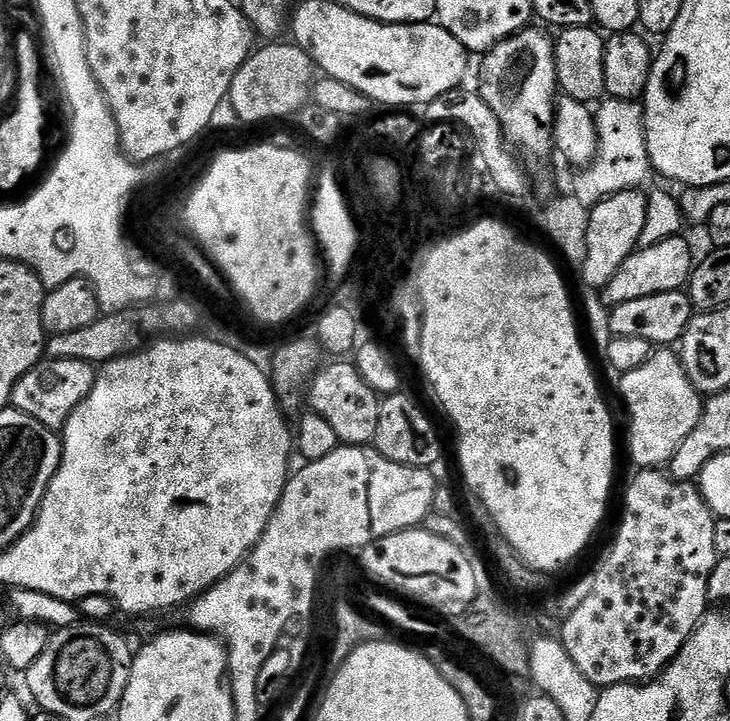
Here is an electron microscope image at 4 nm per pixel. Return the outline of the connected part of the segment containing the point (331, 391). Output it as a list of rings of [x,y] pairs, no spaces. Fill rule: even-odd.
[[[355,363],[328,364],[313,375],[307,385],[311,411],[316,412],[334,430],[337,441],[344,446],[368,446],[376,439],[381,397],[360,377]]]

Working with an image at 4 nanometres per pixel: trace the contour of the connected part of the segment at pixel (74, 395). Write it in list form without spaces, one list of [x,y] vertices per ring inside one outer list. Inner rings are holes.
[[[45,359],[36,364],[12,387],[11,407],[25,412],[34,418],[43,428],[63,429],[64,423],[74,414],[74,410],[86,398],[96,381],[97,369],[85,360]]]

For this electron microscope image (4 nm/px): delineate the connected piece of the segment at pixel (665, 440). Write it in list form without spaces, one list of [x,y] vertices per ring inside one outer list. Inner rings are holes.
[[[656,350],[638,370],[619,377],[620,396],[628,411],[628,452],[640,470],[656,470],[667,465],[672,455],[686,442],[690,430],[698,426],[702,397],[686,378],[680,357],[672,350]],[[664,464],[664,465],[660,465]]]

